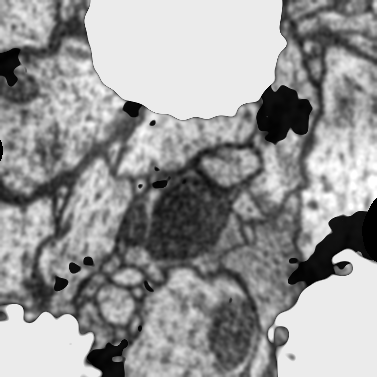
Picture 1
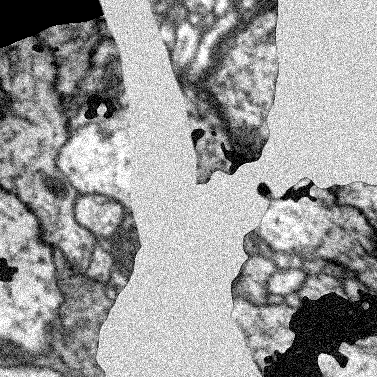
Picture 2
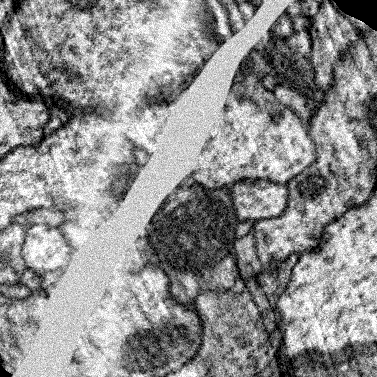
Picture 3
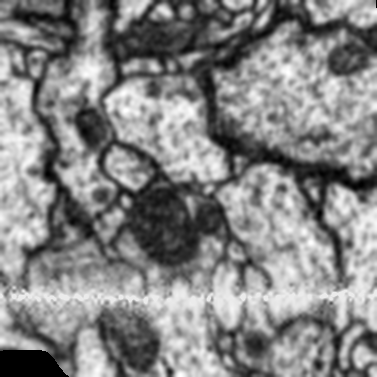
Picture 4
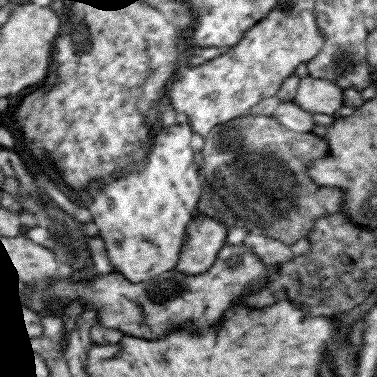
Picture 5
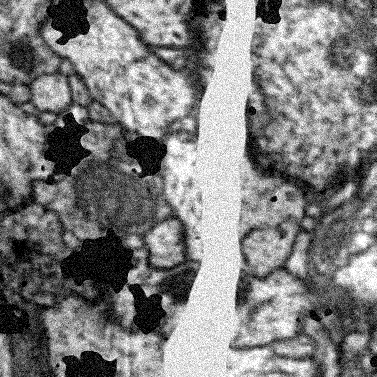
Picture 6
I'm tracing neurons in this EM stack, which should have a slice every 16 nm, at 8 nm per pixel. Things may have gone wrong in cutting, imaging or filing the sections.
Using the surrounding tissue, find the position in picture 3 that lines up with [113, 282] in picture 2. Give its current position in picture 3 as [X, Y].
[236, 269]

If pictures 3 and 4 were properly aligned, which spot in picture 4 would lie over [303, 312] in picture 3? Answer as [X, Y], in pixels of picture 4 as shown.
[17, 233]

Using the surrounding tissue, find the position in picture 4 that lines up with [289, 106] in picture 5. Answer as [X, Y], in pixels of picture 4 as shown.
[234, 274]

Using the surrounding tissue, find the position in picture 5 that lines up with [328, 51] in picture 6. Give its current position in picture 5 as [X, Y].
[92, 39]

